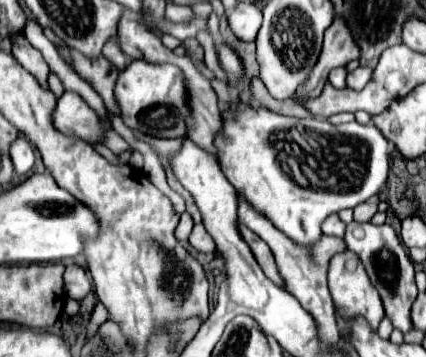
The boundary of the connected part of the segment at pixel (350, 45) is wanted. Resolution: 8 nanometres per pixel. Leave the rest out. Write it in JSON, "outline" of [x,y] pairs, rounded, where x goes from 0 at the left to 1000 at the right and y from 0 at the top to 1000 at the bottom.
{"outline":[[[786,45],[782,67],[763,84],[763,118],[754,157],[730,196],[725,224],[697,252],[707,275],[744,269],[758,252],[758,235],[772,213],[772,202],[786,185],[810,185],[824,168],[838,168],[847,157],[847,140],[838,140],[838,123],[829,118],[829,101],[819,95],[819,73],[810,73],[810,56]]]}

